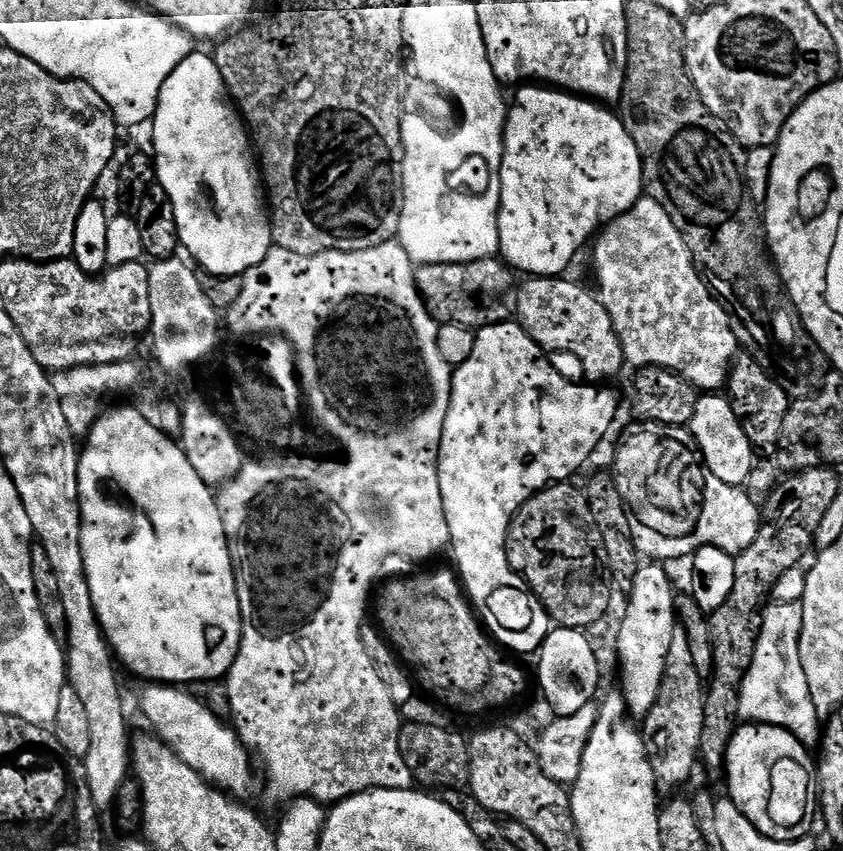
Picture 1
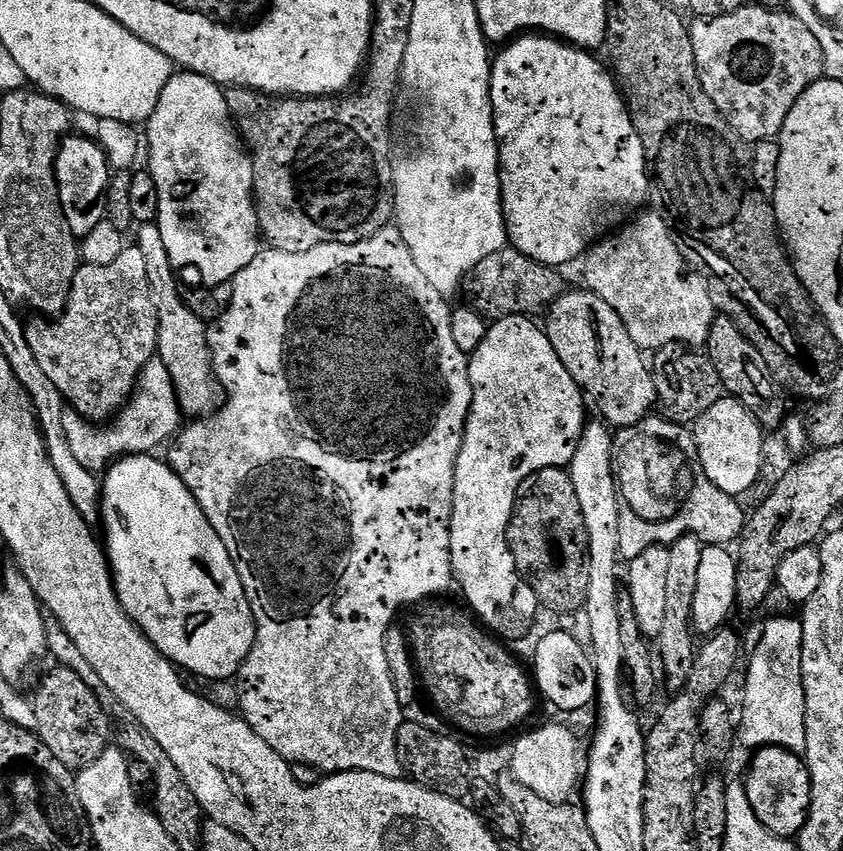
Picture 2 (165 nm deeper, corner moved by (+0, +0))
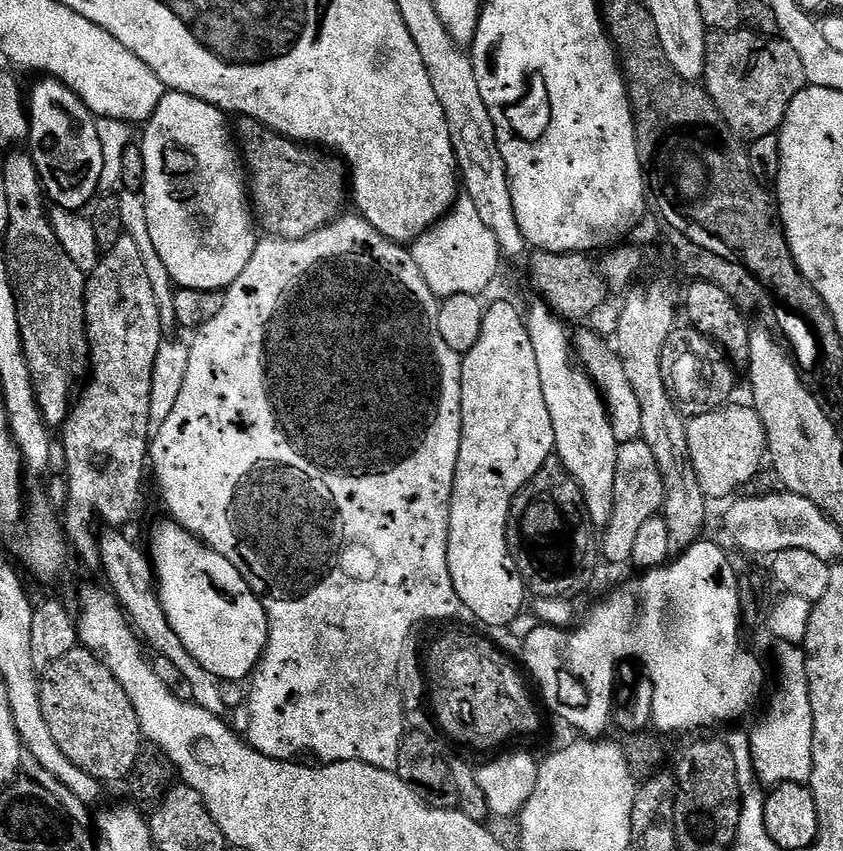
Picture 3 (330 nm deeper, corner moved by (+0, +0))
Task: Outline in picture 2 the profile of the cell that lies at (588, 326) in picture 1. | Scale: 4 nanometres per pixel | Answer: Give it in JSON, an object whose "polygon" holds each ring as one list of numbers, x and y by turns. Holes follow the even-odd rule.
{"polygon":[[581,290,581,292,565,291,559,296,552,307,547,309,548,324,546,331,558,358,562,358,562,366,570,370,574,382,589,401,596,403,596,408,616,428,632,428,656,404,656,391,652,381,652,373,646,367,642,350,630,338,622,318,602,298,594,293]]}

